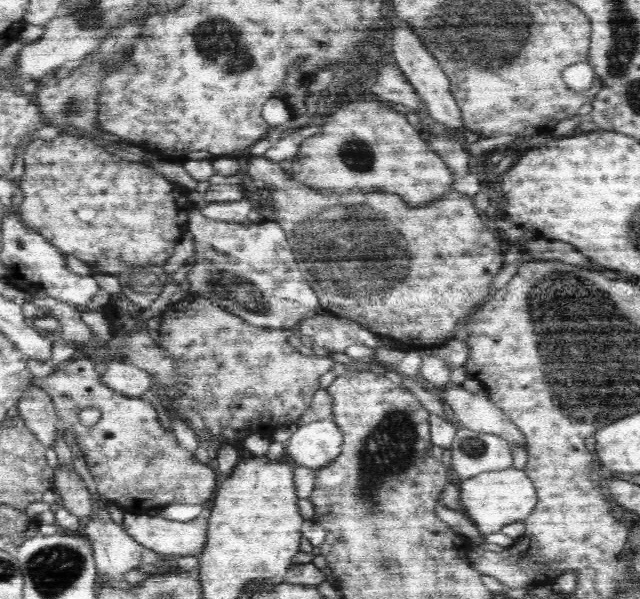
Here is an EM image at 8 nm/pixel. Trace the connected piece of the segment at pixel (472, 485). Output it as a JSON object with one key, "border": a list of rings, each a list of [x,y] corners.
{"border":[[[510,467],[510,469],[496,469],[464,479],[462,483],[462,509],[474,519],[478,531],[481,535],[500,532],[500,527],[525,521],[531,517],[537,505],[536,486],[528,477],[525,470]]]}

